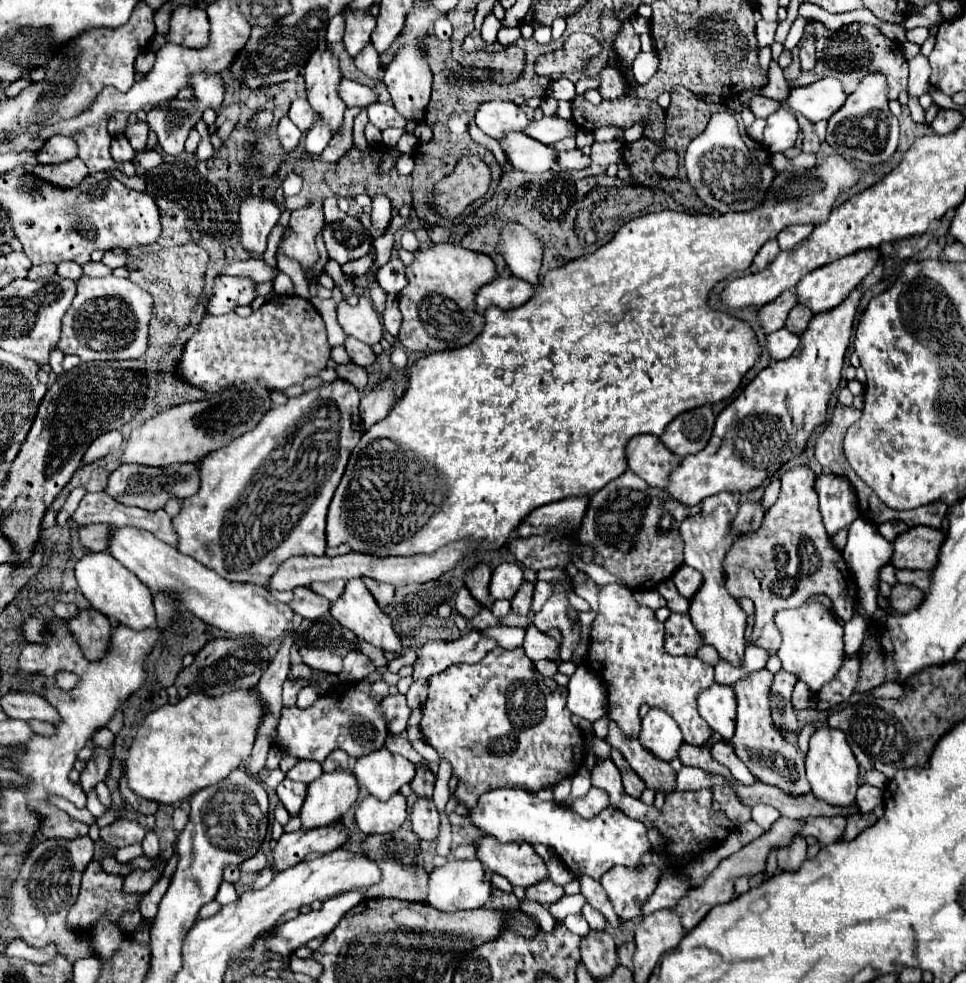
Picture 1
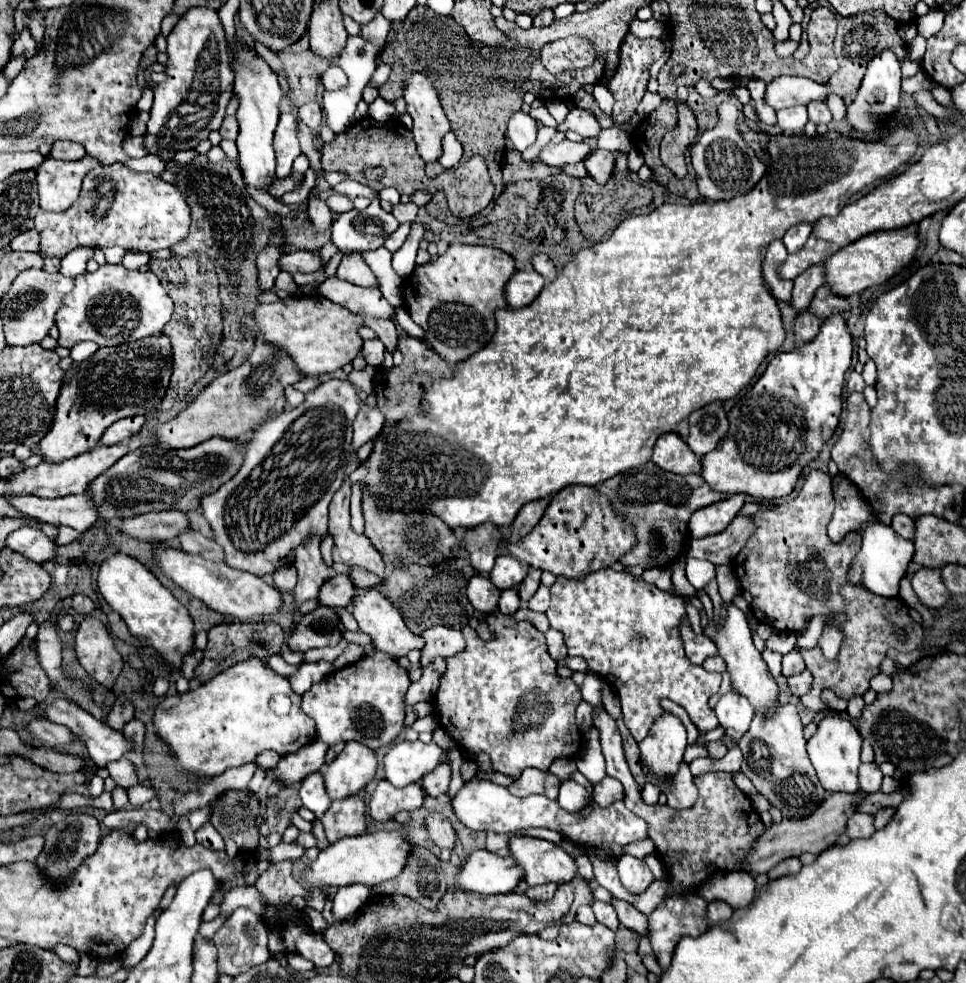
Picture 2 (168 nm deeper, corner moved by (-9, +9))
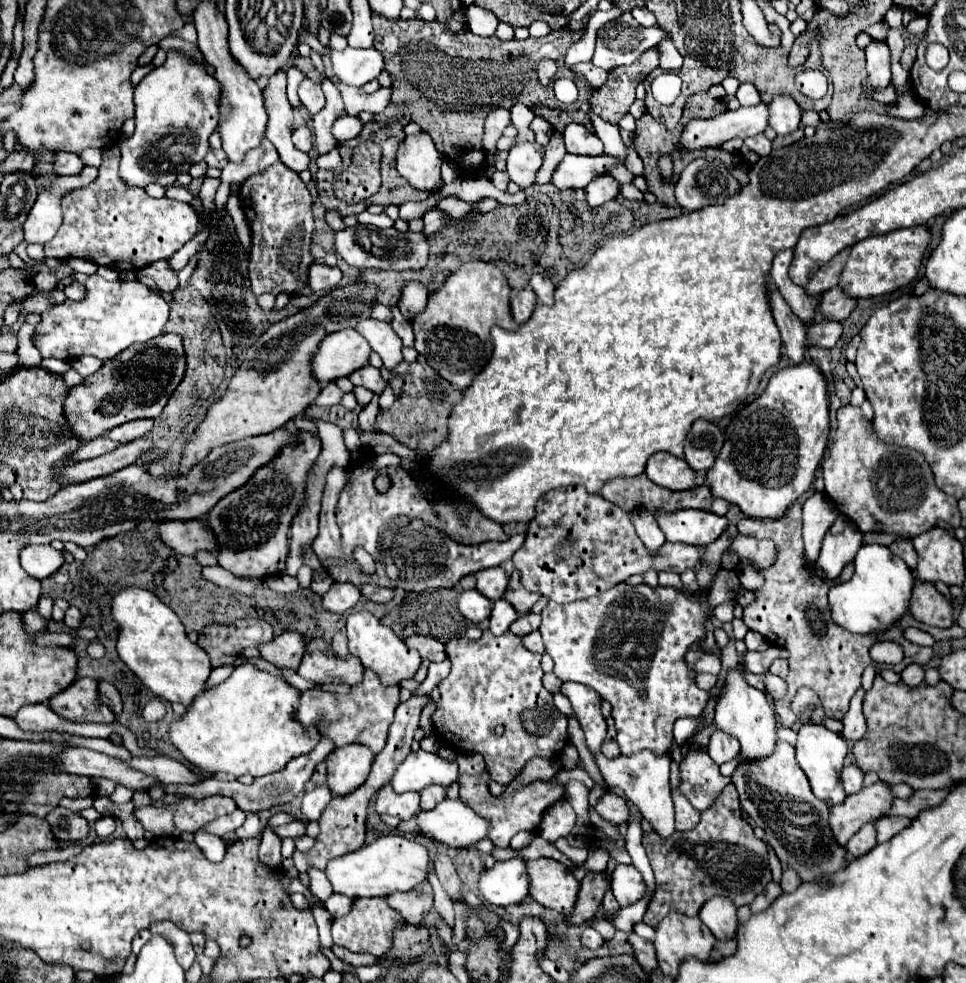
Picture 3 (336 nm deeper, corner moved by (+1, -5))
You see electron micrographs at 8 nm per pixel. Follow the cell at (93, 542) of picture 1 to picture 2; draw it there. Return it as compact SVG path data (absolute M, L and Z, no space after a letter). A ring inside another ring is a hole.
M159 511L123 519L121 529L139 541L173 541L189 529L189 519L181 511Z

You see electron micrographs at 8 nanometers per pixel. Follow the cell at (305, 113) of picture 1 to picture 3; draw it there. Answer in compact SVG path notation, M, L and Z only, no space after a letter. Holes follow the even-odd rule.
M307 125L303 127L297 127L293 131L293 145L299 149L299 151L305 151L309 153L311 147L313 147L313 137L311 137L311 129Z

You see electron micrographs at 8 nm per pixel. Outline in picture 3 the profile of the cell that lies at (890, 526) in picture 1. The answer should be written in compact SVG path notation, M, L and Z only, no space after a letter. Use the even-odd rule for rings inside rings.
M897 539L897 541L893 541L893 543L889 545L889 549L891 549L895 555L899 555L911 569L915 569L915 565L917 565L917 553L915 553L911 541L907 541L907 539Z

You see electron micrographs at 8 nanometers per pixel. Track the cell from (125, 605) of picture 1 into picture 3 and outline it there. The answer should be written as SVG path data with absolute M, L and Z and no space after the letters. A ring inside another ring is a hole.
M129 585L111 597L111 617L119 625L117 653L121 661L157 697L189 707L191 699L201 693L211 667L209 655L187 639L179 617L151 591L137 585Z

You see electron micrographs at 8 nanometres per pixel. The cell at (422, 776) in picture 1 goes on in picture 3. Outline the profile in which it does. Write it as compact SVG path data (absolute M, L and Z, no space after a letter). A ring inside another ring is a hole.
M431 785L431 787L421 789L419 795L421 795L421 809L427 811L445 799L445 789L441 785Z

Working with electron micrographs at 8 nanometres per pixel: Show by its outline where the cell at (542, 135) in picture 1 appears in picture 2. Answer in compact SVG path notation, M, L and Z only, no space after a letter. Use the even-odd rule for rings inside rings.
M571 109L567 113L567 119L563 123L565 129L571 129L575 133L579 133L583 139L587 137L597 137L601 133L601 125L597 123L595 115L591 111L585 111L585 109Z

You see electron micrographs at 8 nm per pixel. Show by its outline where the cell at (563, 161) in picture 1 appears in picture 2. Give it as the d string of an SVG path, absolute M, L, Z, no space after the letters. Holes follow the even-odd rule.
M593 149L593 153L583 161L583 165L587 167L593 181L597 181L599 185L605 185L613 177L615 155L605 149Z

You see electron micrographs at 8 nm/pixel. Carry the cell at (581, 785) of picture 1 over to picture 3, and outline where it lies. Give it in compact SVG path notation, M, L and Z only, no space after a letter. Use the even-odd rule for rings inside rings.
M561 799L545 811L537 833L545 841L555 843L559 837L569 837L569 833L575 827L575 821L577 821L577 815L575 815L573 807L569 805L567 799Z

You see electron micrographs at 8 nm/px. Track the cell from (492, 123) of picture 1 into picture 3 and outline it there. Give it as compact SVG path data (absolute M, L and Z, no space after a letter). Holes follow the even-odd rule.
M529 141L517 143L513 145L507 157L507 173L511 181L515 181L519 187L525 189L535 183L535 173L541 167L541 163L543 163L543 157L533 143Z

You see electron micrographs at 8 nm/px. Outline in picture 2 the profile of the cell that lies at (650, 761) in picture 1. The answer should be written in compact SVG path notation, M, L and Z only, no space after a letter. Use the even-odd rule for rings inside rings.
M681 763L681 769L671 779L671 783L667 785L665 795L667 795L667 805L671 809L687 809L687 807L695 805L697 789L695 789L693 775L691 775L687 763Z

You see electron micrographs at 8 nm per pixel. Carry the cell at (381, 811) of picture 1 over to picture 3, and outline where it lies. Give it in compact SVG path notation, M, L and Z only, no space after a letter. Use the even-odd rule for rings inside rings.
M389 785L381 787L375 797L375 811L379 815L395 815L403 821L411 819L419 809L419 793L397 795Z

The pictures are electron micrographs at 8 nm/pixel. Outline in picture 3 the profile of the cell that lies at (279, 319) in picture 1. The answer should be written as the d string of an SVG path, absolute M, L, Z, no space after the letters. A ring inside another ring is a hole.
M355 329L329 333L311 355L311 373L319 383L347 377L367 365L371 347Z

